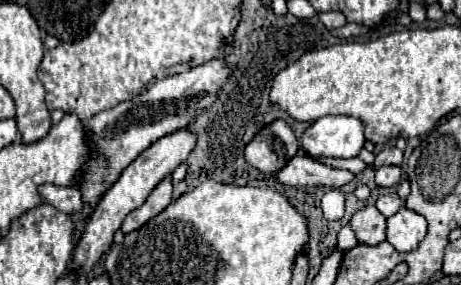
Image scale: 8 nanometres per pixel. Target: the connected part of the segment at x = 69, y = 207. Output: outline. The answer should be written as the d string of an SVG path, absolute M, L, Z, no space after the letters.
M44 183L44 185L40 185L38 193L44 199L44 203L54 205L62 213L70 215L70 213L76 213L82 209L82 195L74 187L58 187L52 183Z

